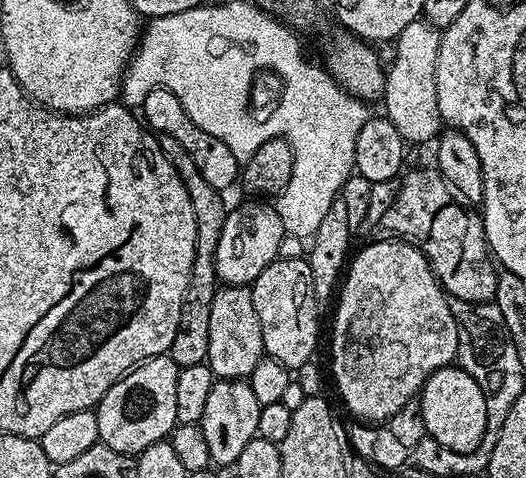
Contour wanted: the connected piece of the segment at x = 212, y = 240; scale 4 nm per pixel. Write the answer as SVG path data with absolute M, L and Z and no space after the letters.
M159 135L160 150L172 162L176 174L184 182L188 190L188 198L192 202L192 214L196 214L196 250L194 251L194 265L190 271L188 290L184 294L184 302L180 310L180 322L176 326L176 338L172 338L169 356L176 361L179 368L196 366L205 361L208 354L208 321L212 315L212 298L220 287L216 274L216 246L220 242L220 230L224 230L224 222L228 211L228 204L222 201L223 193L219 189L208 186L204 182L204 174L200 174L196 162L188 155L188 150L176 142L176 138Z

